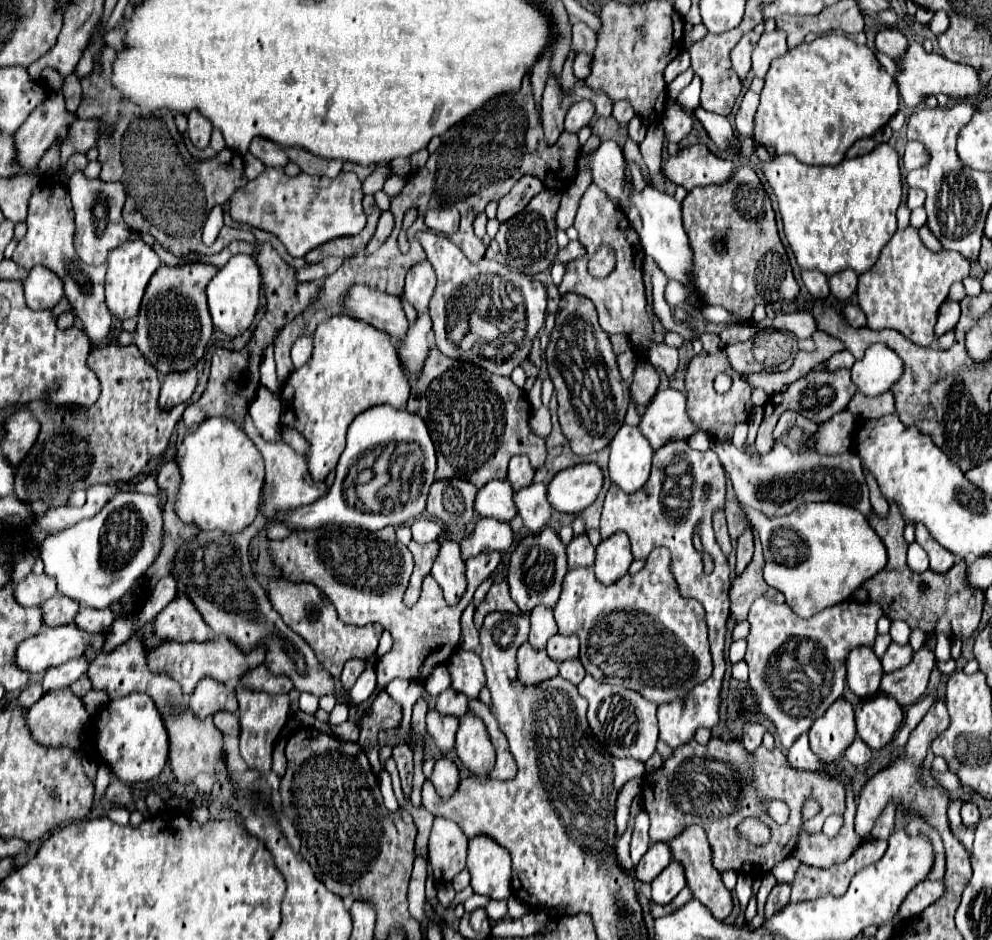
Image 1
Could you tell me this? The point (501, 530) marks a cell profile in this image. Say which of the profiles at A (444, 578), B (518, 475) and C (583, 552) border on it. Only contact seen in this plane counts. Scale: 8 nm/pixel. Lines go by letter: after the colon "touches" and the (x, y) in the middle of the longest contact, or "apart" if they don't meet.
A: touches (459, 552)
B: apart
C: apart

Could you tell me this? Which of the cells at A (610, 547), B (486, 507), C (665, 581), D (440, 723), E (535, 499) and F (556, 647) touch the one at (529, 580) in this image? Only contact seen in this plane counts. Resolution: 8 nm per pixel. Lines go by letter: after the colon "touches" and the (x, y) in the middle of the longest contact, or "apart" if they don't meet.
A: apart
B: apart
C: touches (561, 589)
D: apart
E: touches (537, 532)
F: apart

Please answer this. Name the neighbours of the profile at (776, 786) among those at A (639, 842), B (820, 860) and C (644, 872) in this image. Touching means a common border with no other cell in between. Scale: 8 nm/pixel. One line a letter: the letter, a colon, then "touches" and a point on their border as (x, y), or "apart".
A: touches (649, 825)
B: touches (844, 792)
C: touches (660, 841)

